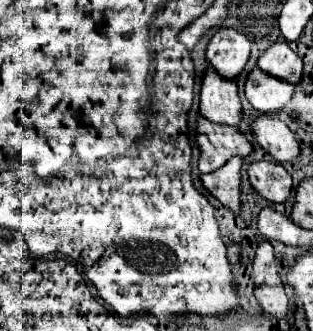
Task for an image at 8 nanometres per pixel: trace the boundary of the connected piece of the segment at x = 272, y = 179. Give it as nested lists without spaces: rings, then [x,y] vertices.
[[[253,162],[249,166],[249,182],[271,204],[285,204],[291,194],[291,176],[277,162]]]

